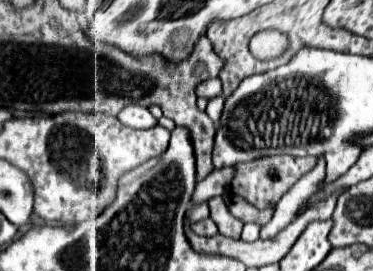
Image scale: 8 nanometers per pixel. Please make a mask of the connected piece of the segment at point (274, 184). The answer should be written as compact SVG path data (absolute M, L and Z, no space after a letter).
M265 156L265 158L257 158L257 160L251 160L251 162L237 164L235 166L237 168L237 176L233 178L231 192L237 192L239 196L245 196L245 200L249 200L257 208L273 206L303 174L307 174L315 166L315 162L317 162L315 156L303 156L303 158L295 158L295 156Z

